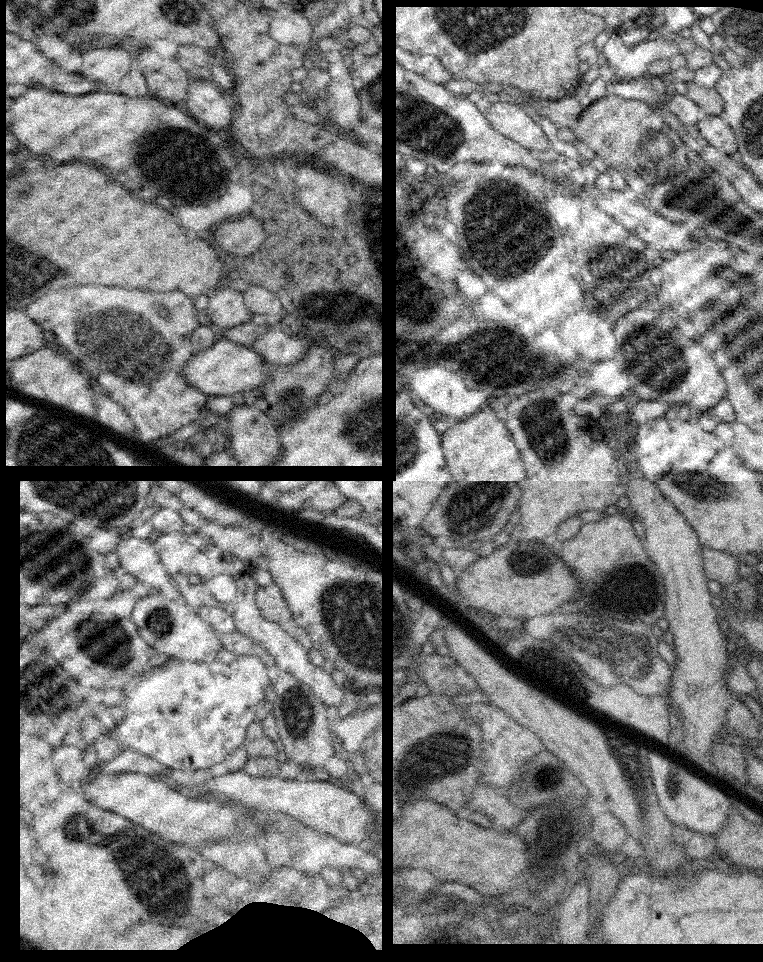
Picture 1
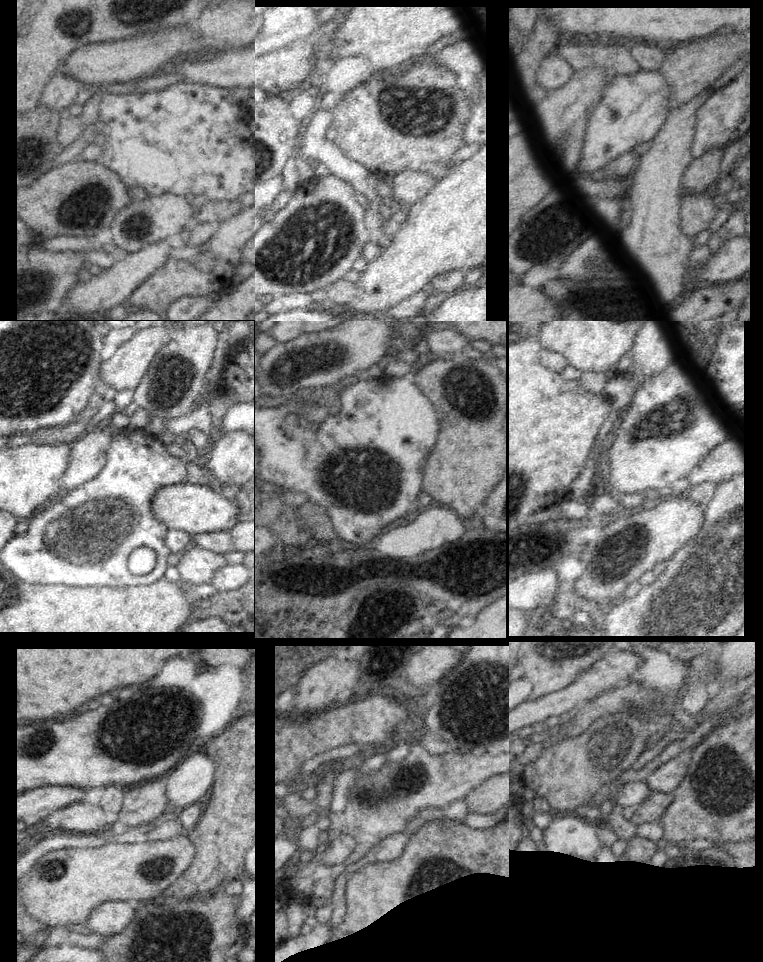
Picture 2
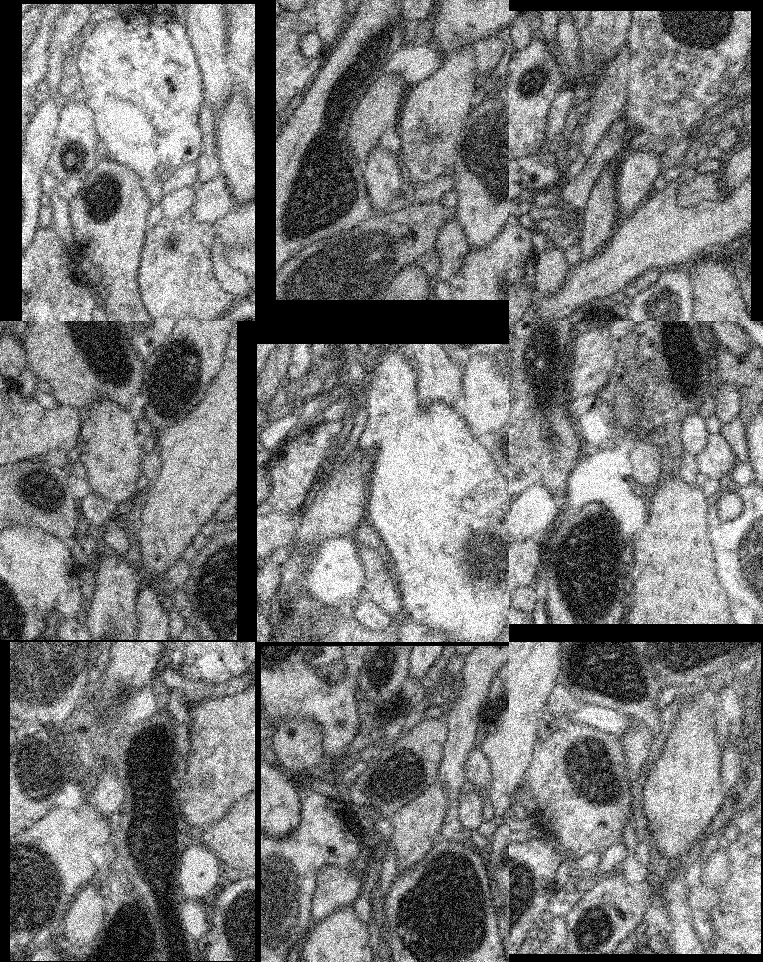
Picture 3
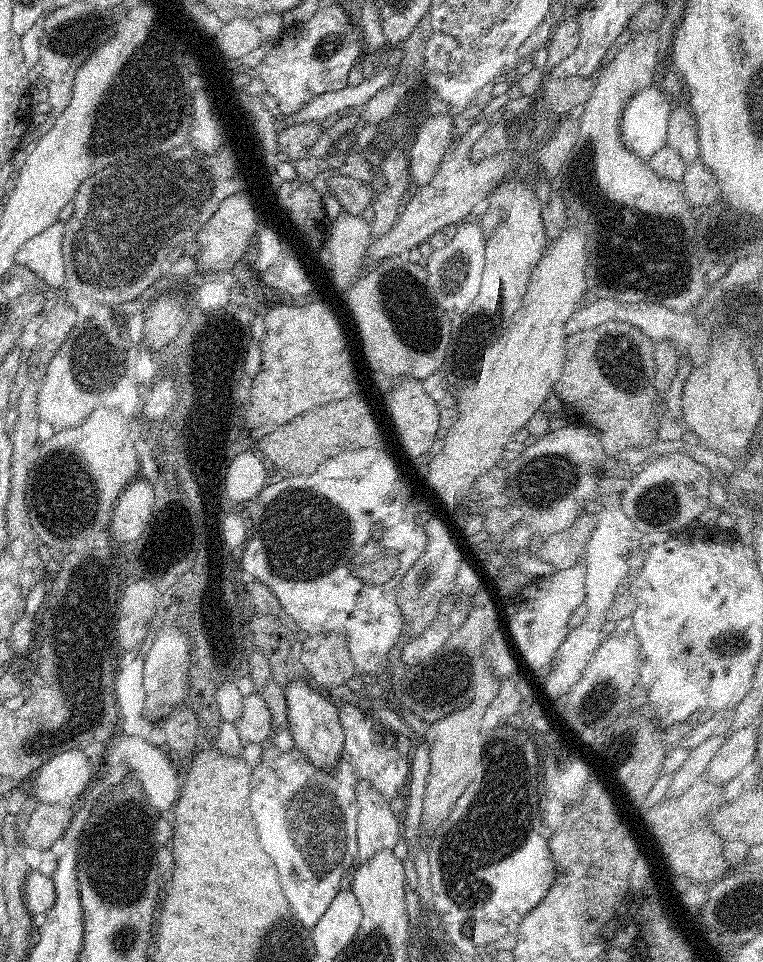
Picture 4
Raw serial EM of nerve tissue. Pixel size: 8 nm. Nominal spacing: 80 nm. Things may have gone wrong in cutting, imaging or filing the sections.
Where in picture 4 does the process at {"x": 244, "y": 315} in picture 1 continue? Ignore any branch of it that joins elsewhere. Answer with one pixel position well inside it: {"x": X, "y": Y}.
{"x": 257, "y": 724}

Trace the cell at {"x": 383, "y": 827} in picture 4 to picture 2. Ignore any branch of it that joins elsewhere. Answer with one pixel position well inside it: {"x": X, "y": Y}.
{"x": 89, "y": 453}

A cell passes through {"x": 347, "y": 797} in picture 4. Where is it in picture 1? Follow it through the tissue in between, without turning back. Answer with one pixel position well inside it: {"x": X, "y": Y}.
{"x": 137, "y": 345}

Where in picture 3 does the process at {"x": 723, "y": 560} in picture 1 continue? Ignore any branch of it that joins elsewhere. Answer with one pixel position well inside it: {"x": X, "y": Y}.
{"x": 551, "y": 268}

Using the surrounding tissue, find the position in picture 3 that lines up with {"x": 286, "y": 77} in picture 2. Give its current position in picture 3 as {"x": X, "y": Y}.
{"x": 661, "y": 884}

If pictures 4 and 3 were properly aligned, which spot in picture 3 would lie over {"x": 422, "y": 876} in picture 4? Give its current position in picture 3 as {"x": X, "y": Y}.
{"x": 386, "y": 940}

